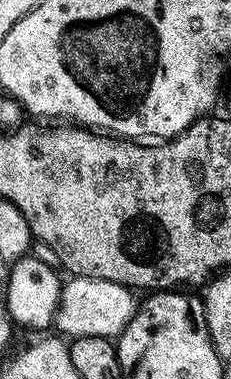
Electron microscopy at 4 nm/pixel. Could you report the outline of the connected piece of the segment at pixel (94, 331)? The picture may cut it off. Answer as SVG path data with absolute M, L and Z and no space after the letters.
M69 276L63 282L60 301L56 304L55 332L68 339L78 337L115 339L136 314L138 308L138 297L137 301L136 297L137 294L126 285L110 283L102 279Z

